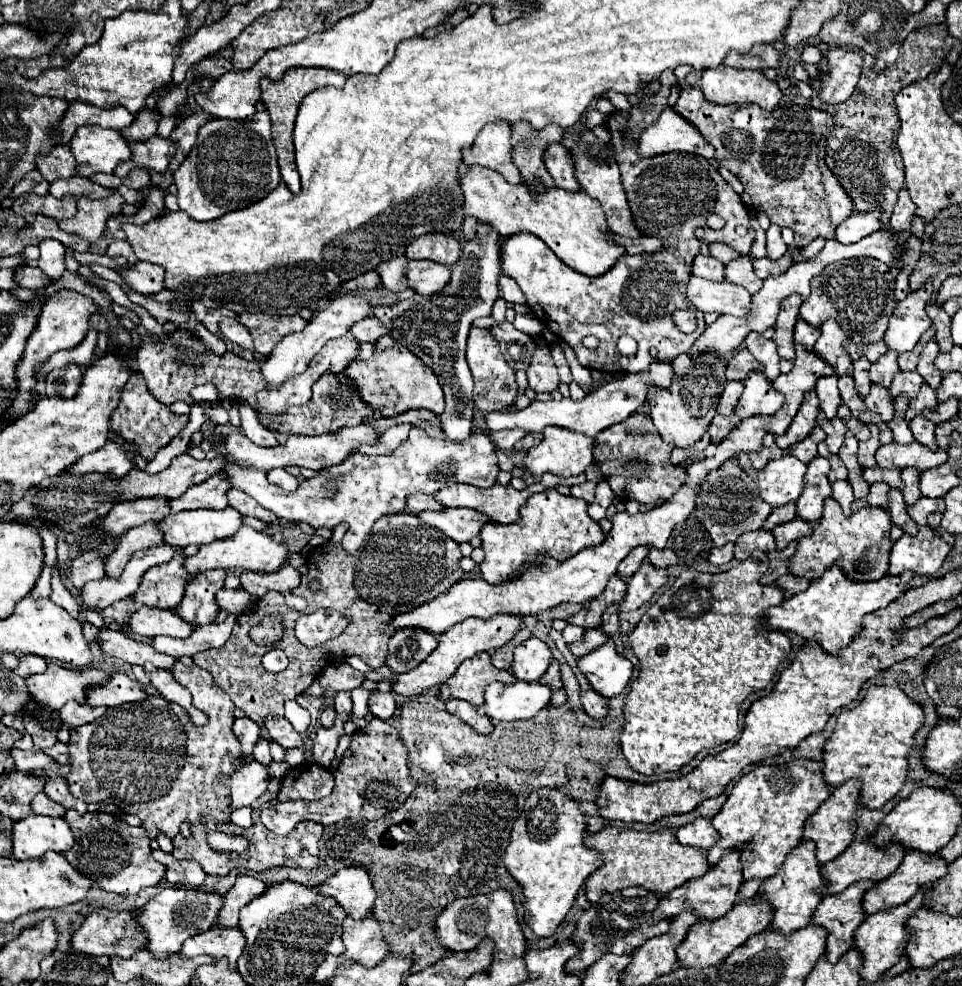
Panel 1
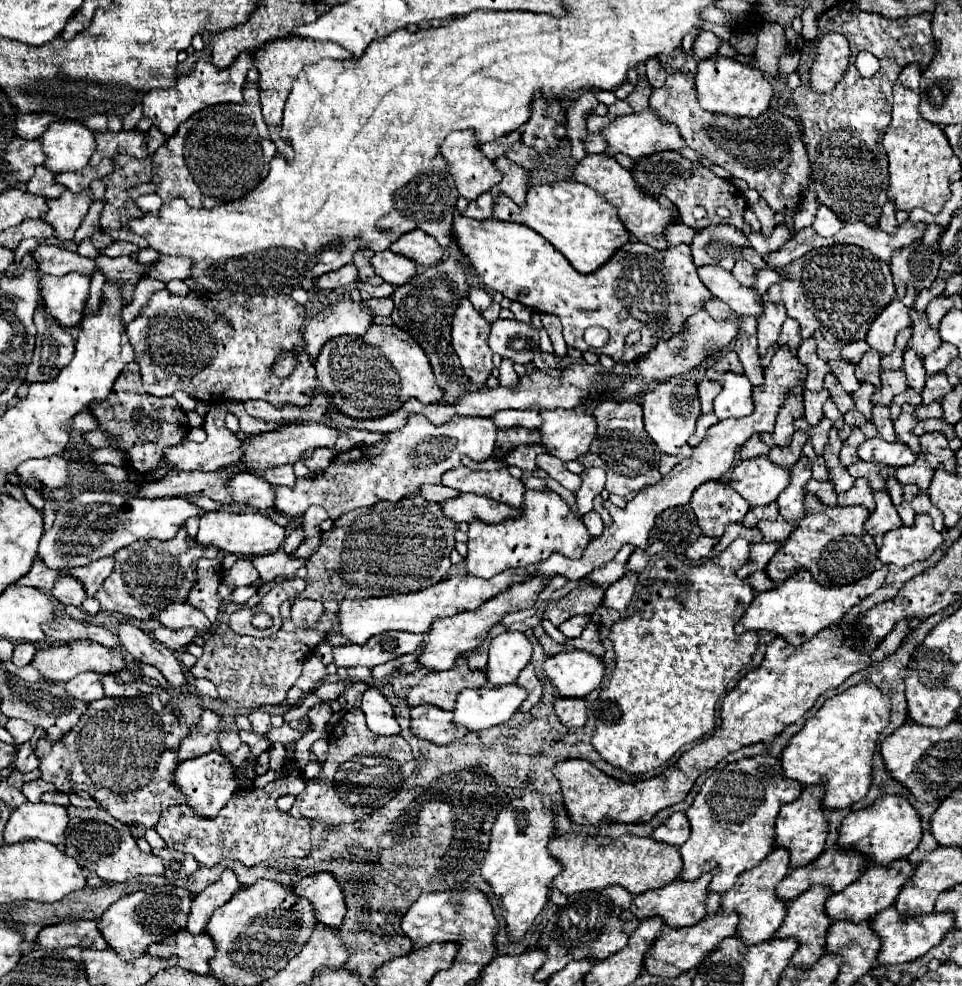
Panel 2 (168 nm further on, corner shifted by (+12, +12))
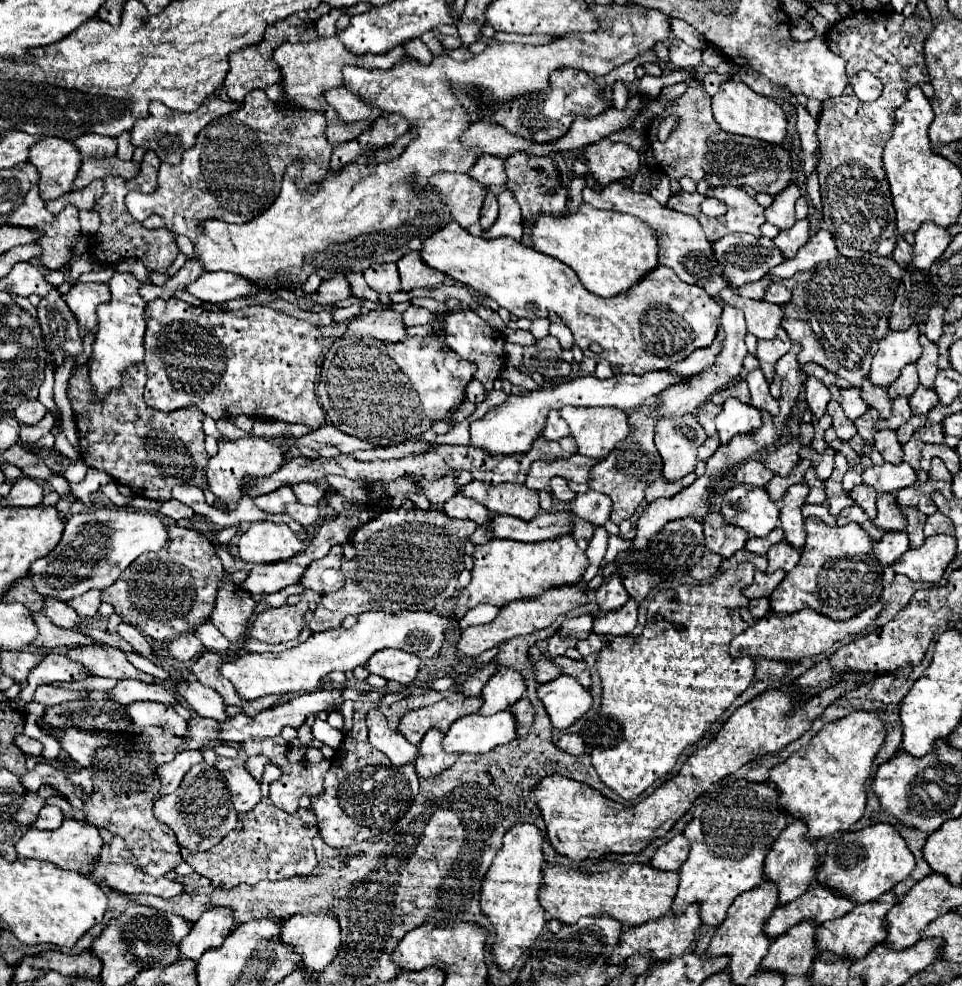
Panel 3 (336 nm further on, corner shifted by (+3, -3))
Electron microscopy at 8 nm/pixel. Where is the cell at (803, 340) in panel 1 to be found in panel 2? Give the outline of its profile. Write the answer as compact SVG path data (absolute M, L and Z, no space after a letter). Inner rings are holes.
M787 318L787 320L783 322L781 334L779 334L779 344L787 344L787 346L791 348L791 352L795 354L797 348L799 348L799 344L801 344L801 340L803 340L803 338L801 338L801 328L799 328L797 320Z

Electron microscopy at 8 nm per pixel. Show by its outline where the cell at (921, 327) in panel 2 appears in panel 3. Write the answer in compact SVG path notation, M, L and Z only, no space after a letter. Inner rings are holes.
M920 335L920 345L924 349L922 357L918 359L916 367L918 367L918 375L920 375L920 383L928 389L934 387L934 377L938 373L938 365L936 365L936 359L938 359L938 347L926 337L926 335Z

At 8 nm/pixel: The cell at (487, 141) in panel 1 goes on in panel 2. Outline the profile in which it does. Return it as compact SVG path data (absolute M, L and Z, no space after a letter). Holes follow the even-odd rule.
M471 130L451 132L441 144L441 154L451 166L459 194L475 200L501 182L501 170L481 152L477 134Z

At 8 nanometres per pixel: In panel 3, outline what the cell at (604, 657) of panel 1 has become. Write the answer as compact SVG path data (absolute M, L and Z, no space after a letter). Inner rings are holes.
M560 675L558 679L538 687L538 699L546 707L554 729L568 729L580 715L592 707L592 695L574 677Z

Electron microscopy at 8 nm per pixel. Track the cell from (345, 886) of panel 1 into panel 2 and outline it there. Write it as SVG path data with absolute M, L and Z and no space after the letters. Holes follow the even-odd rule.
M331 872L305 876L305 880L301 880L293 890L297 896L307 898L315 906L317 922L323 922L331 928L341 926L345 916L345 896L341 892L341 884L337 884L337 878L333 878Z

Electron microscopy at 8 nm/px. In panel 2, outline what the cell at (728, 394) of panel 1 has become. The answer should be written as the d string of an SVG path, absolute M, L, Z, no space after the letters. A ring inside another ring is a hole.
M703 378L699 382L699 400L701 400L701 412L711 412L713 410L713 400L721 392L721 384L713 382L709 378Z

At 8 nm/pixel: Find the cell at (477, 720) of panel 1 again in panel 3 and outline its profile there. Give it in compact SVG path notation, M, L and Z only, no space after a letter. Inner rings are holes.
M432 729L420 741L420 745L418 745L420 755L414 763L420 779L430 779L430 777L440 775L444 769L448 769L458 759L458 755L446 753L442 749L442 745L440 745L442 737L444 737L444 733L440 733L438 729Z

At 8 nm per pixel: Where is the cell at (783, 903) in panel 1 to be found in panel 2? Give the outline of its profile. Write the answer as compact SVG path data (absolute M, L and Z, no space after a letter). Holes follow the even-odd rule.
M777 846L777 848L771 850L771 854L765 860L761 860L761 864L739 874L733 888L723 894L721 908L725 912L737 912L739 914L741 920L739 920L739 926L737 926L737 936L745 944L765 942L765 940L775 936L777 928L781 928L789 900L779 898L775 888L787 874L789 874L789 850Z

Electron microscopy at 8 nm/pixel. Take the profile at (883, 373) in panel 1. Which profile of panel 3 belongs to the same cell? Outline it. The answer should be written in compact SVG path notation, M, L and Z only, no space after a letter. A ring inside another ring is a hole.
M864 377L862 389L860 389L860 397L868 403L868 407L876 409L882 419L888 419L888 417L890 417L890 405L892 405L892 403L890 403L890 399L888 399L884 387L876 387L876 385L870 383L868 377Z

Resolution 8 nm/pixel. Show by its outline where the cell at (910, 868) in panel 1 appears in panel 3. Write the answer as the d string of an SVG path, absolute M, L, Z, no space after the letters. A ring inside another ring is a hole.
M884 893L880 899L870 901L870 903L862 903L856 905L850 913L846 913L840 919L834 921L826 921L822 923L822 927L818 927L816 931L816 947L820 951L832 951L834 955L838 955L840 959L850 959L856 961L860 957L864 957L874 945L884 941L886 929L884 929L884 917L886 913L898 903L898 897L894 893Z

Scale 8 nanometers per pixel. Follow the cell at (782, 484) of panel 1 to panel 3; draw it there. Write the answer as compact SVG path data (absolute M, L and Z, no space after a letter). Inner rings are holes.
M736 483L722 495L720 513L728 525L740 527L752 537L766 537L778 525L780 507L770 501L764 487Z

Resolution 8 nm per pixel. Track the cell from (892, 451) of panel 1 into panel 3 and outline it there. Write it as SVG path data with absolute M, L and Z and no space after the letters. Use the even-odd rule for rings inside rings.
M884 463L880 467L872 465L862 473L862 481L868 487L874 487L878 493L896 493L904 487L916 483L916 473L908 463L890 465Z

